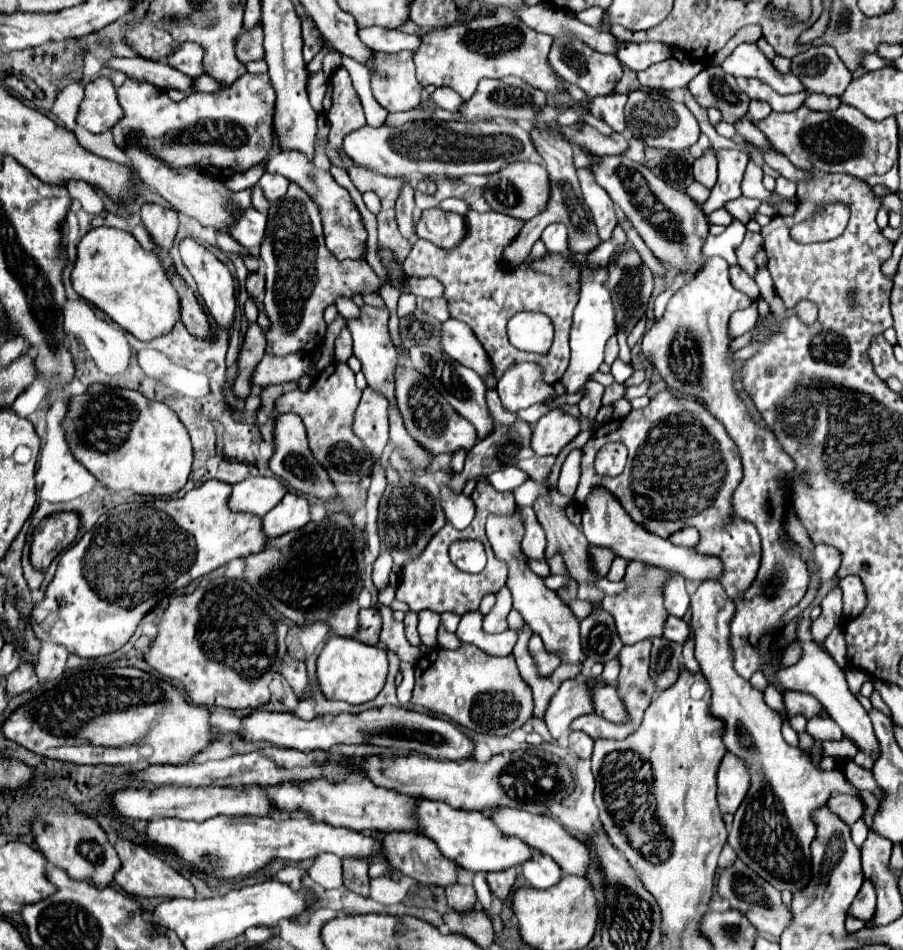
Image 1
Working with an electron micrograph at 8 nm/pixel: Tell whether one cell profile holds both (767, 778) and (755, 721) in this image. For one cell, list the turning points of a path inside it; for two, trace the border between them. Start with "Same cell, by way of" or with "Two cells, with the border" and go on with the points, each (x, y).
Same cell, by way of (763, 748)

